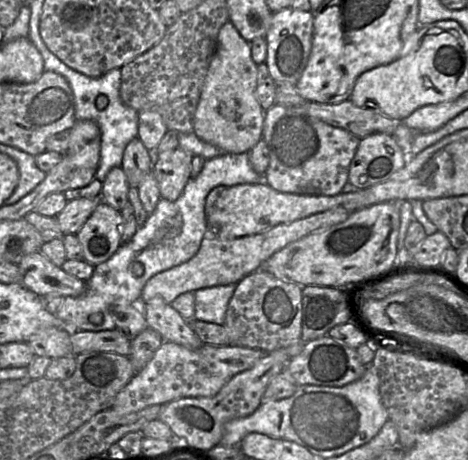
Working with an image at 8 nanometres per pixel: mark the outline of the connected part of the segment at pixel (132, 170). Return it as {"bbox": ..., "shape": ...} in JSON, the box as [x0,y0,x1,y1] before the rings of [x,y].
{"bbox":[121,137,153,187],"shape":[[[139,137],[129,142],[124,150],[121,165],[129,187],[139,187],[145,176],[152,171],[153,161],[153,152],[146,149]]]}

